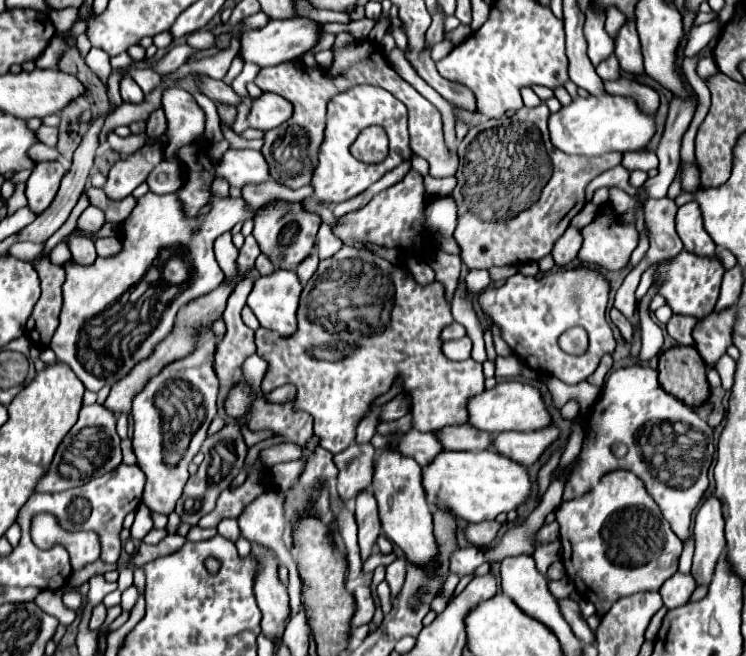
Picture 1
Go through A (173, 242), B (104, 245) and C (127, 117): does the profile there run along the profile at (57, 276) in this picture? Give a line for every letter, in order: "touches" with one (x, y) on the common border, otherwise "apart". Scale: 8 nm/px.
A: touches (61, 305)
B: apart
C: apart

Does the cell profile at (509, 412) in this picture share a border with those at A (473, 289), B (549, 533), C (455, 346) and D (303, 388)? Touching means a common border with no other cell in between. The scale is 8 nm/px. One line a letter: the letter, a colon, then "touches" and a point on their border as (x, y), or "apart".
A: apart
B: apart
C: apart
D: touches (468, 404)

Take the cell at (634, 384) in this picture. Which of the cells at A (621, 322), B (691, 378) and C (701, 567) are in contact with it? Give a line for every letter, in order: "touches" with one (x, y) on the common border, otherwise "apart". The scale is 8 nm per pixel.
A: apart
B: touches (671, 393)
C: touches (693, 516)

